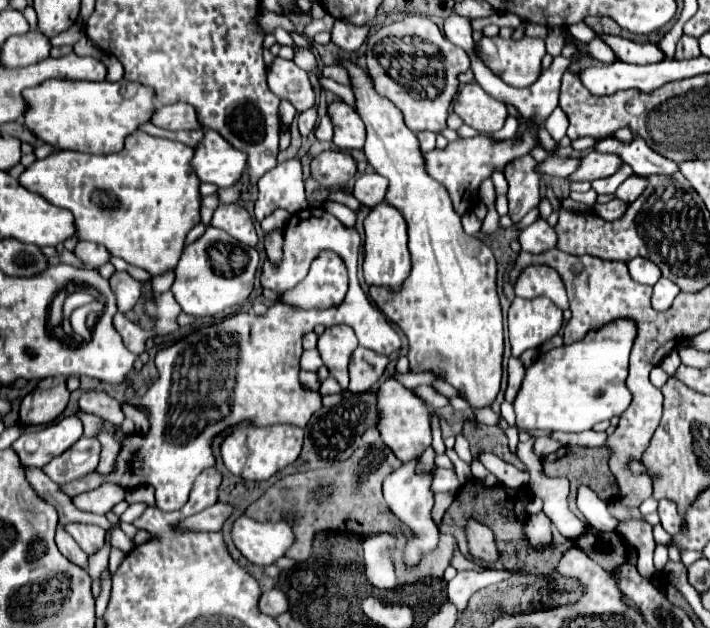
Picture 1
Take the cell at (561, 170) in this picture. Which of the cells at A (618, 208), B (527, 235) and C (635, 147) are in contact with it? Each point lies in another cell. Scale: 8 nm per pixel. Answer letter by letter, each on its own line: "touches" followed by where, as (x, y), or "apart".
A: apart
B: apart
C: apart

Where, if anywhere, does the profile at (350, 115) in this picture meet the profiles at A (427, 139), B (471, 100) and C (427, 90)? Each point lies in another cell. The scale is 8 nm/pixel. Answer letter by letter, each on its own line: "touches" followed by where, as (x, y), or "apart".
A: apart
B: apart
C: apart

